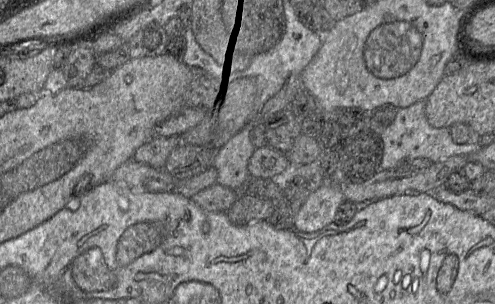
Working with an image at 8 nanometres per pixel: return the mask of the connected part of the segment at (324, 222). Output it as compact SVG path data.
M323 182L313 191L295 216L294 228L313 233L334 223L340 205L345 202L341 184Z

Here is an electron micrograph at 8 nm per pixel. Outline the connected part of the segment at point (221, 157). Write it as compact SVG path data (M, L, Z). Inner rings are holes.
M250 122L227 143L215 151L213 166L217 171L217 182L234 191L242 191L250 180L248 163L255 151L251 142Z

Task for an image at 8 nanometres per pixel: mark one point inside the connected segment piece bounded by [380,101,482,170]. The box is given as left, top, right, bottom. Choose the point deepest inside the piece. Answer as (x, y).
(410, 136)

